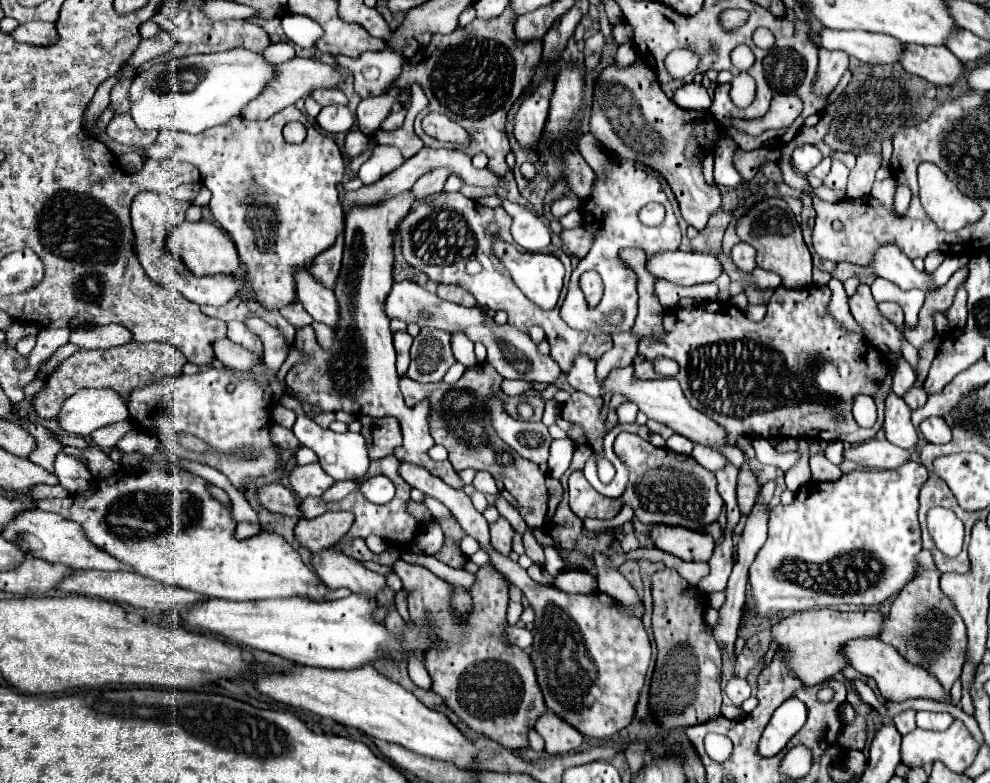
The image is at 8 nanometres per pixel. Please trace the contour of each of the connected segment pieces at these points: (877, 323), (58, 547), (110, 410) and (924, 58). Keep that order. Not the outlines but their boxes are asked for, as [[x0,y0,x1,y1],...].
[[850,286,900,350],[2,510,134,572],[58,390,128,436],[900,44,964,86]]

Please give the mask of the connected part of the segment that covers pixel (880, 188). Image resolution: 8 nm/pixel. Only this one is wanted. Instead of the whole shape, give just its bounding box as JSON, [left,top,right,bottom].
[872,178,898,214]

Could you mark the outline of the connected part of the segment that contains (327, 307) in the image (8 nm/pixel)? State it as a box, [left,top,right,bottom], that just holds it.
[294,268,338,328]

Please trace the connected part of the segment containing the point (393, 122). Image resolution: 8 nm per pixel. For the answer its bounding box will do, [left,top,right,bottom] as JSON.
[382,110,406,130]

